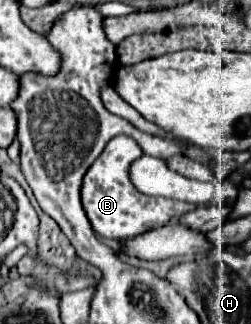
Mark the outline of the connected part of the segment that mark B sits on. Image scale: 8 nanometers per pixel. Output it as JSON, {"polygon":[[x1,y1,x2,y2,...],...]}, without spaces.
{"polygon":[[129,136,113,138,105,146,101,156,93,162,93,166,87,170,87,174,83,176,83,184,81,184,83,210,85,210,93,230,103,238,125,240,125,238,143,234,149,228,165,226,173,216,181,216,181,214,193,210,193,204,169,200,163,196,147,196,147,194,141,194,133,186,133,182,129,178,129,168,141,156,143,156,143,152,137,146,137,142,133,142,133,138,129,138]]}

